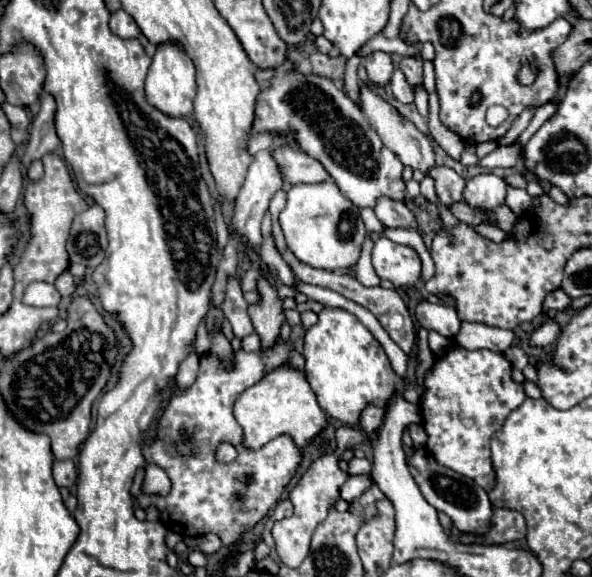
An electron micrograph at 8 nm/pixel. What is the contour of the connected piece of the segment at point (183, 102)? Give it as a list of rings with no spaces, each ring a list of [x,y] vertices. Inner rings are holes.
[[[168,42],[168,44],[158,46],[158,50],[152,58],[152,66],[148,70],[148,76],[146,76],[144,90],[146,90],[148,104],[158,108],[162,114],[168,114],[174,118],[182,118],[182,116],[192,114],[192,100],[196,96],[194,64],[186,56],[186,52],[180,46],[176,46],[176,42]]]

